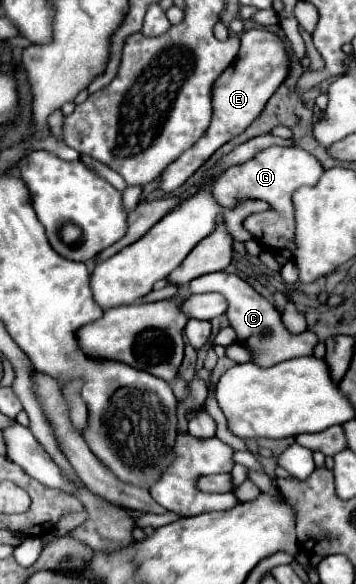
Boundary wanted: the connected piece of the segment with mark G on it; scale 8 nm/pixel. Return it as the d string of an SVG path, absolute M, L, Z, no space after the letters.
M268 147L260 151L254 159L234 165L228 171L224 171L216 183L214 183L214 197L218 199L220 205L230 207L234 201L250 197L250 199L264 199L272 205L272 211L256 213L246 219L246 229L248 233L258 241L258 245L272 255L280 255L280 251L296 251L296 241L294 241L294 203L292 203L292 193L298 187L312 187L318 183L320 175L324 173L320 161L300 149L300 147Z

